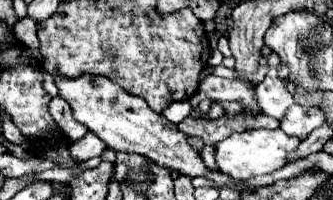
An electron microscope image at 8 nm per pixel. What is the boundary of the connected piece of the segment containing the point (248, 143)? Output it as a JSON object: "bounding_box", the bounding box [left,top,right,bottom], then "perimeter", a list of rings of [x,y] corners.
{"bounding_box":[217,129,299,181],"perimeter":[[[251,129],[243,133],[233,133],[227,139],[217,143],[217,169],[237,181],[247,181],[251,177],[269,175],[281,169],[287,161],[287,155],[299,145],[297,137],[283,133],[281,129],[267,131],[267,129]]]}

